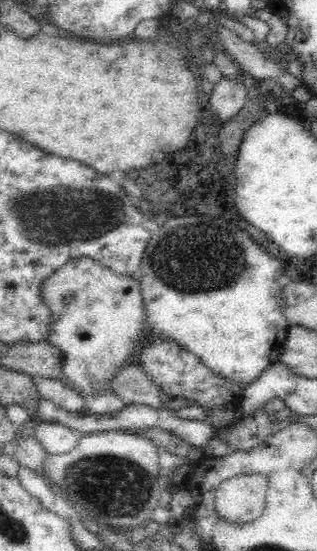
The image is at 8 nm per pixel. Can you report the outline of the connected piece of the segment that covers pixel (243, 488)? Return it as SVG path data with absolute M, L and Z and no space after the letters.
M245 474L221 481L214 498L217 518L231 525L257 520L266 506L267 476Z

